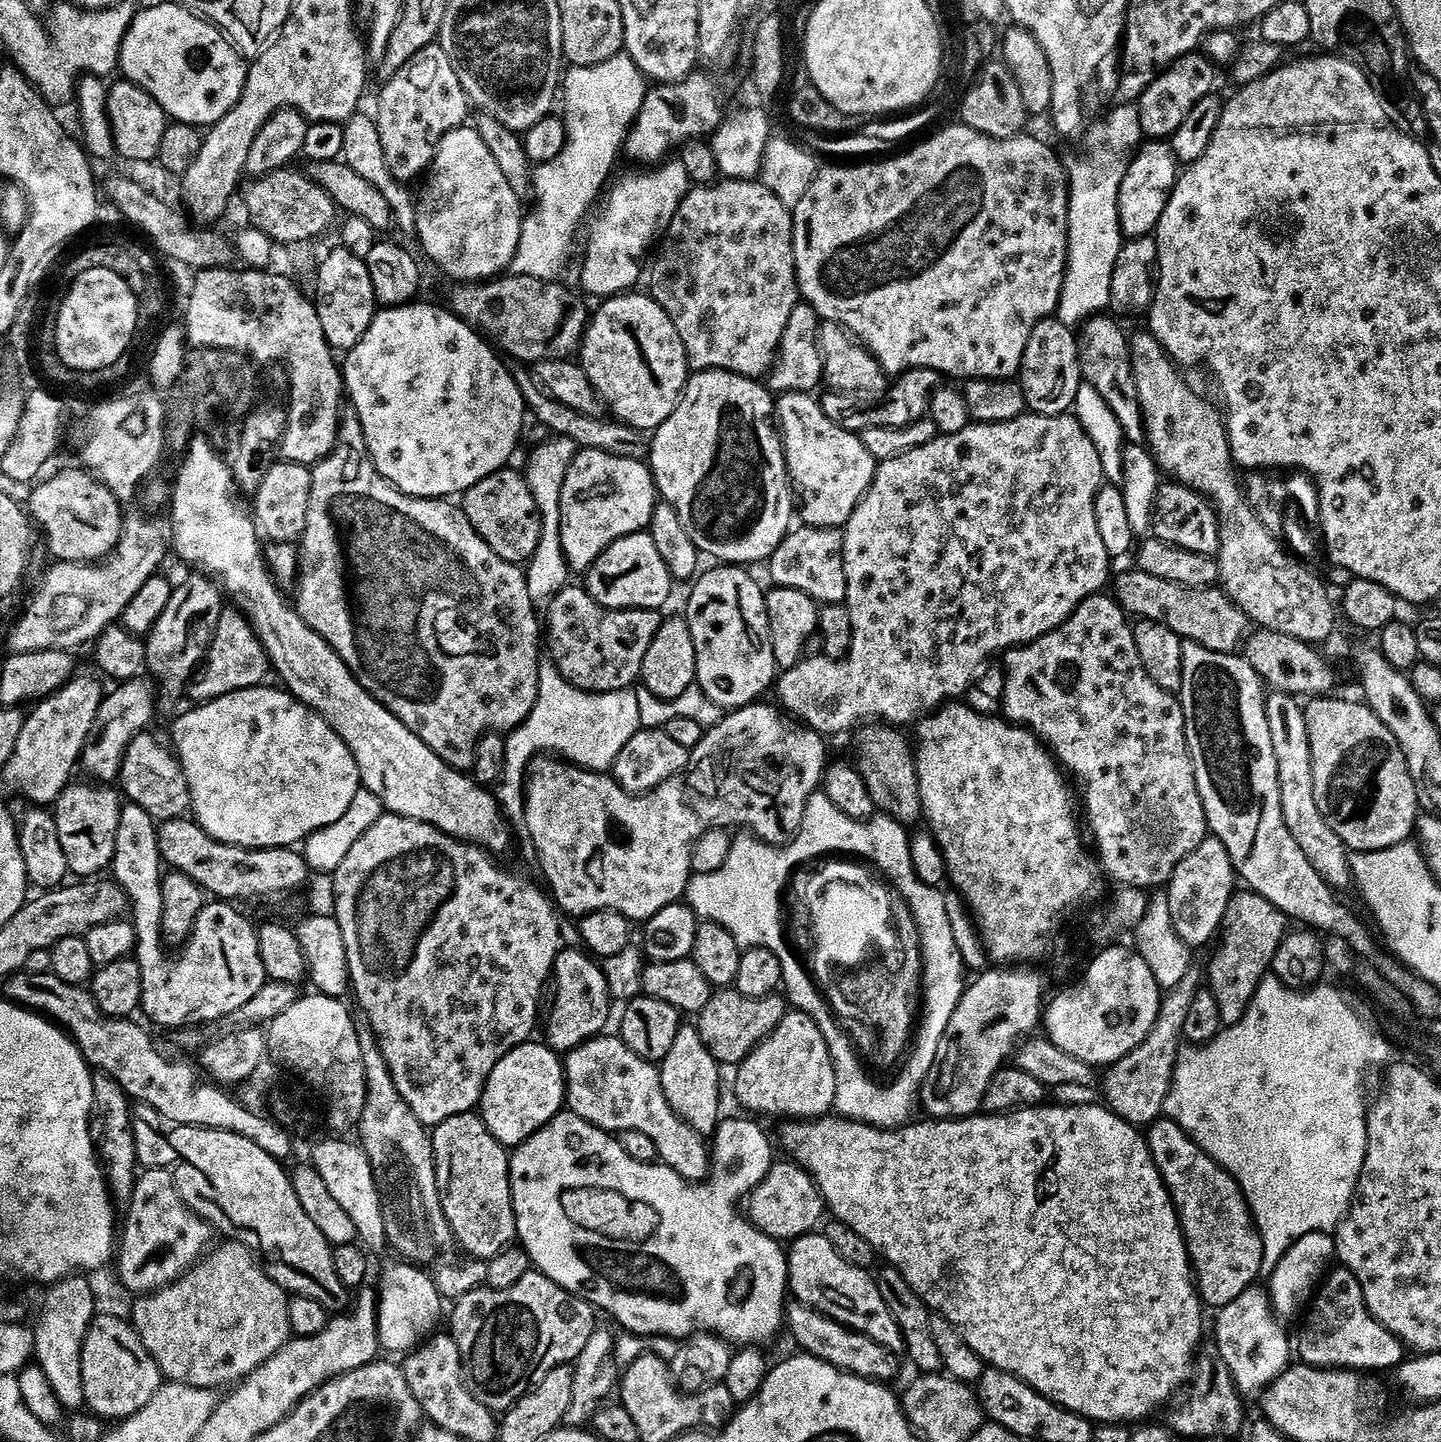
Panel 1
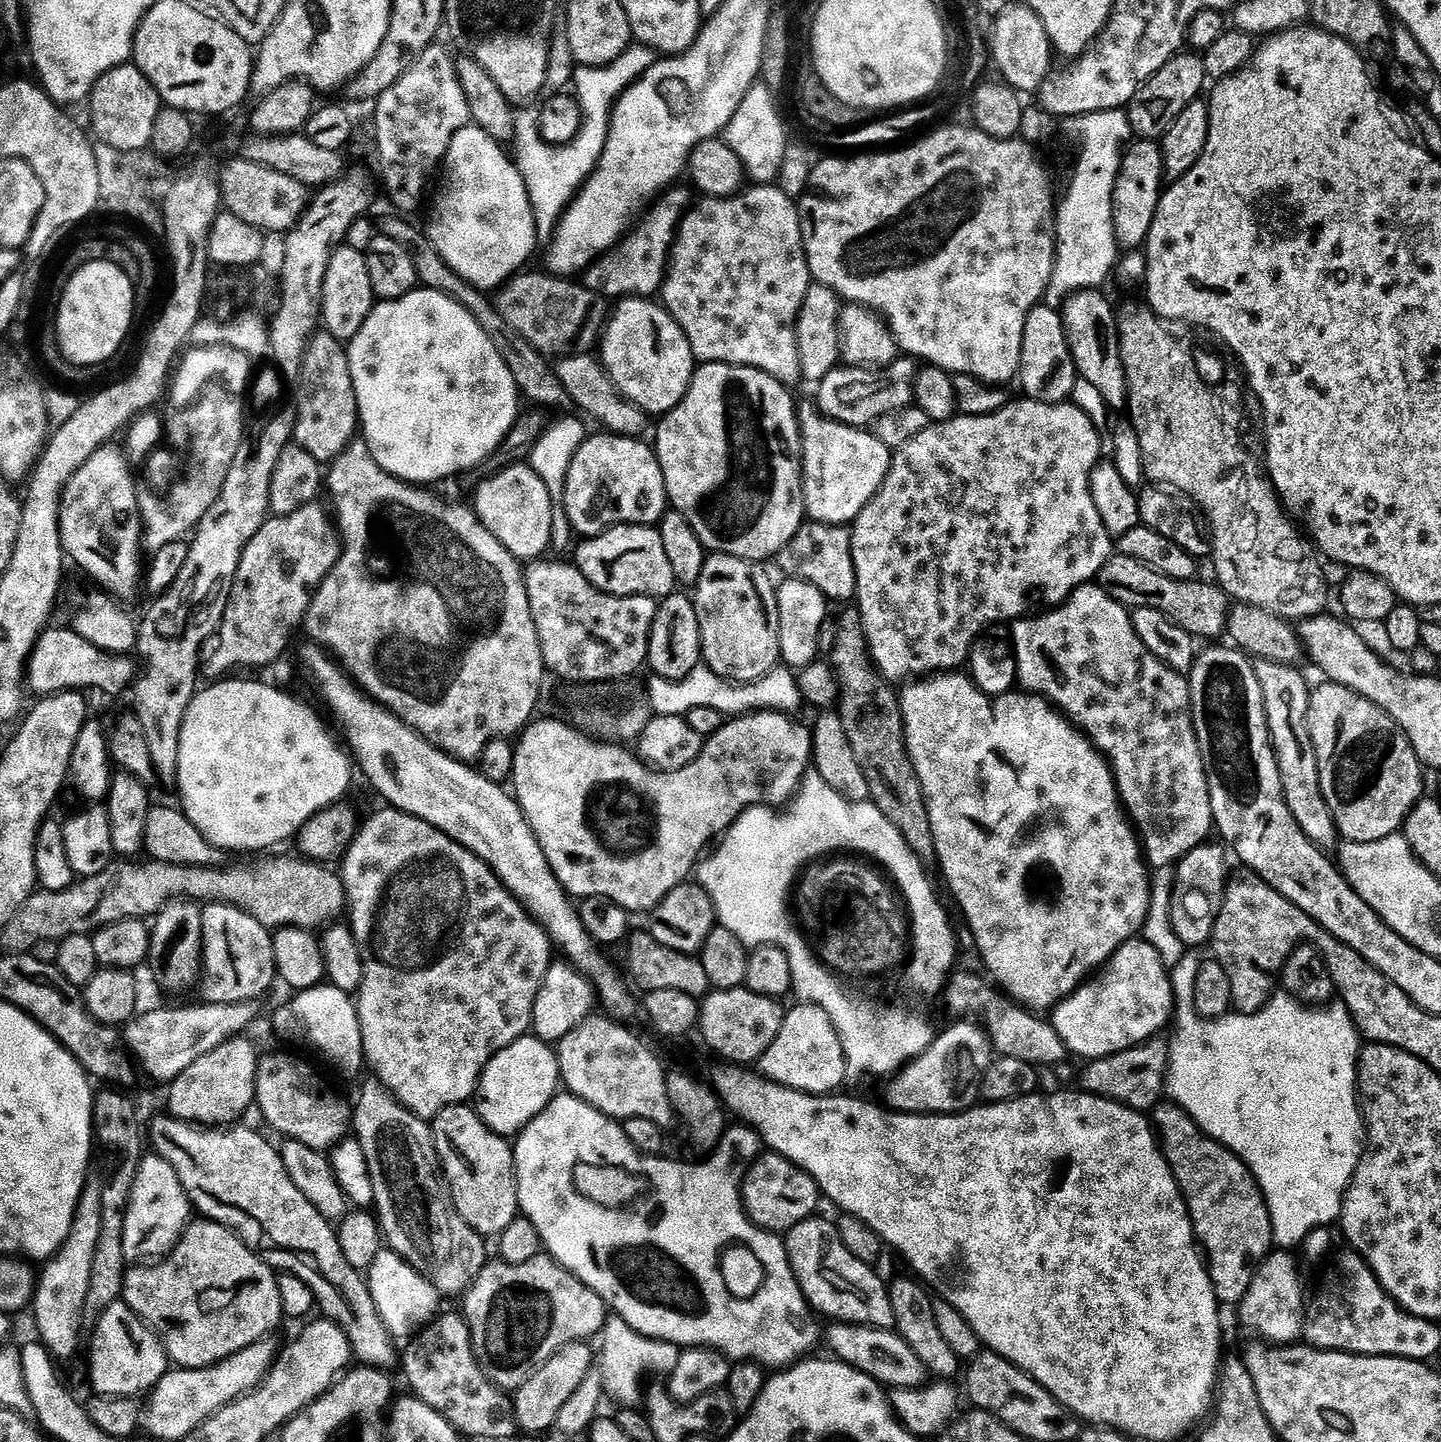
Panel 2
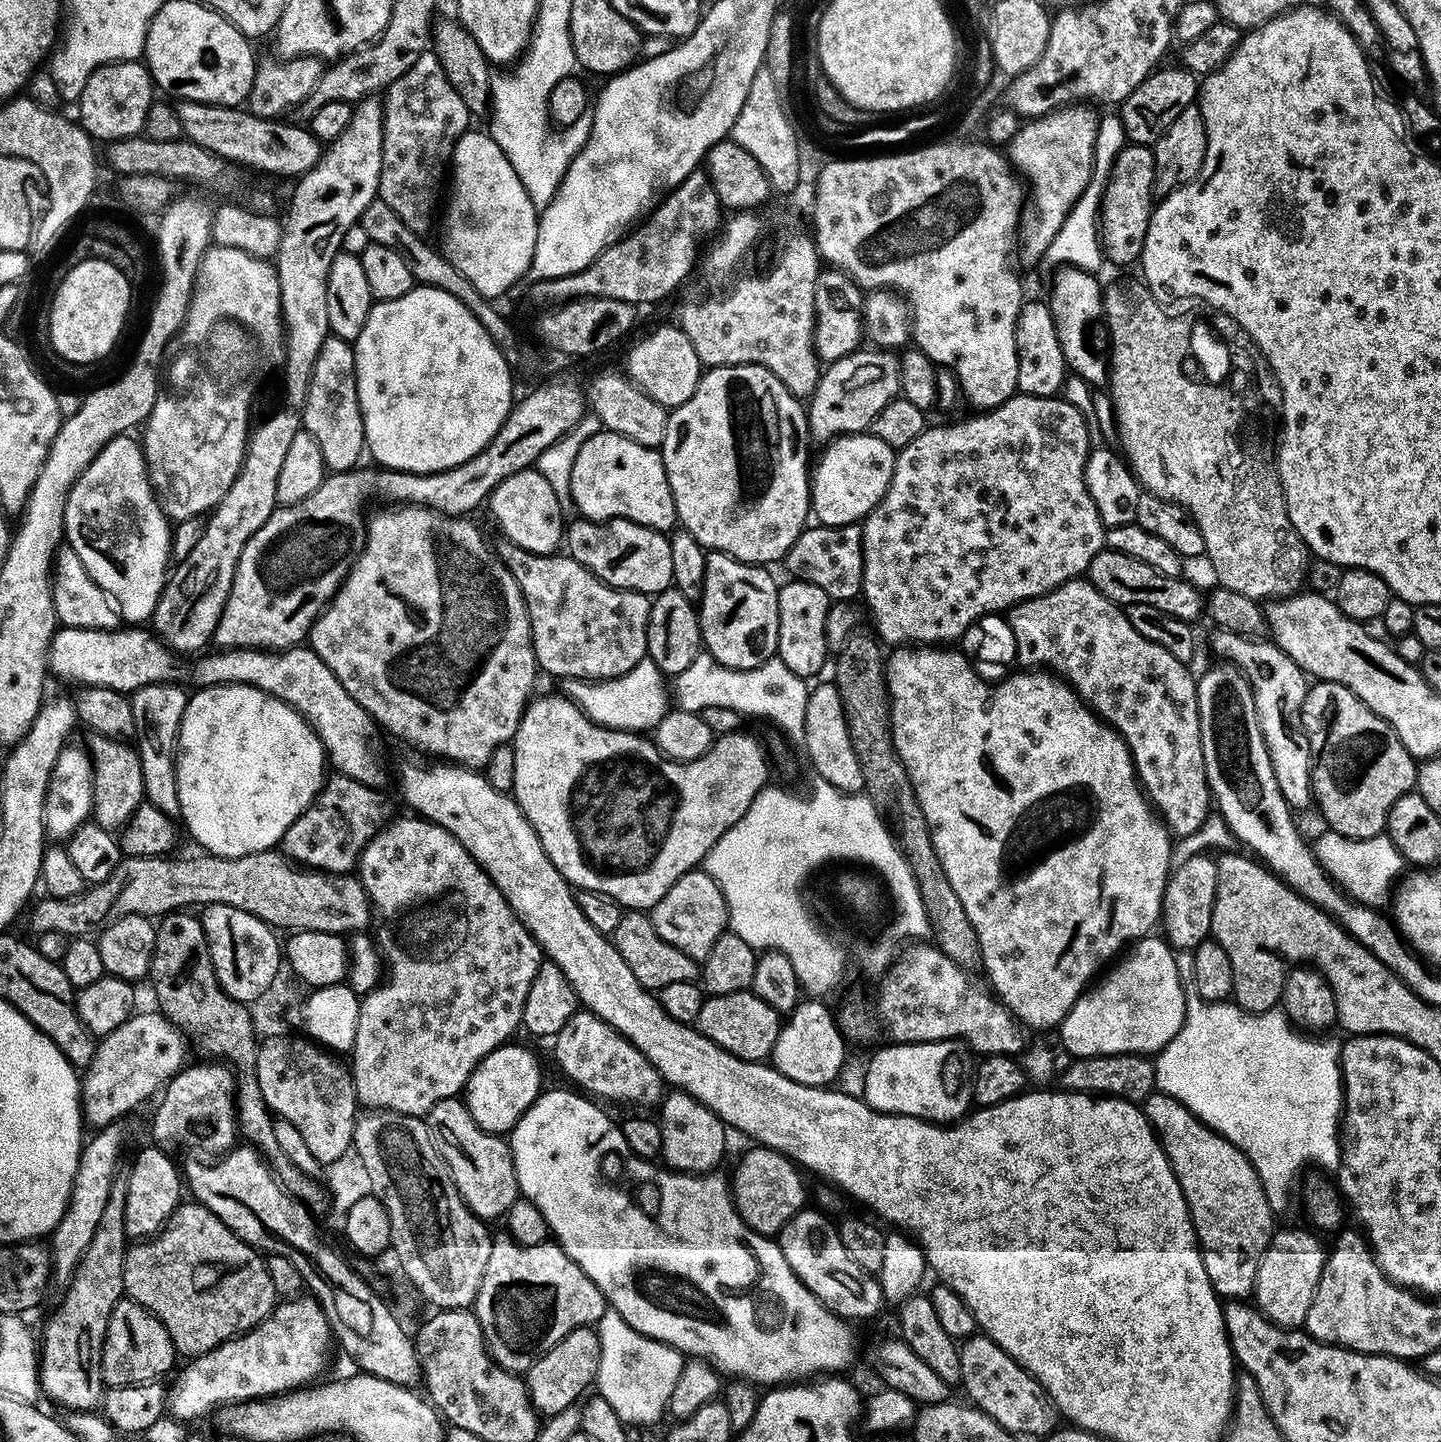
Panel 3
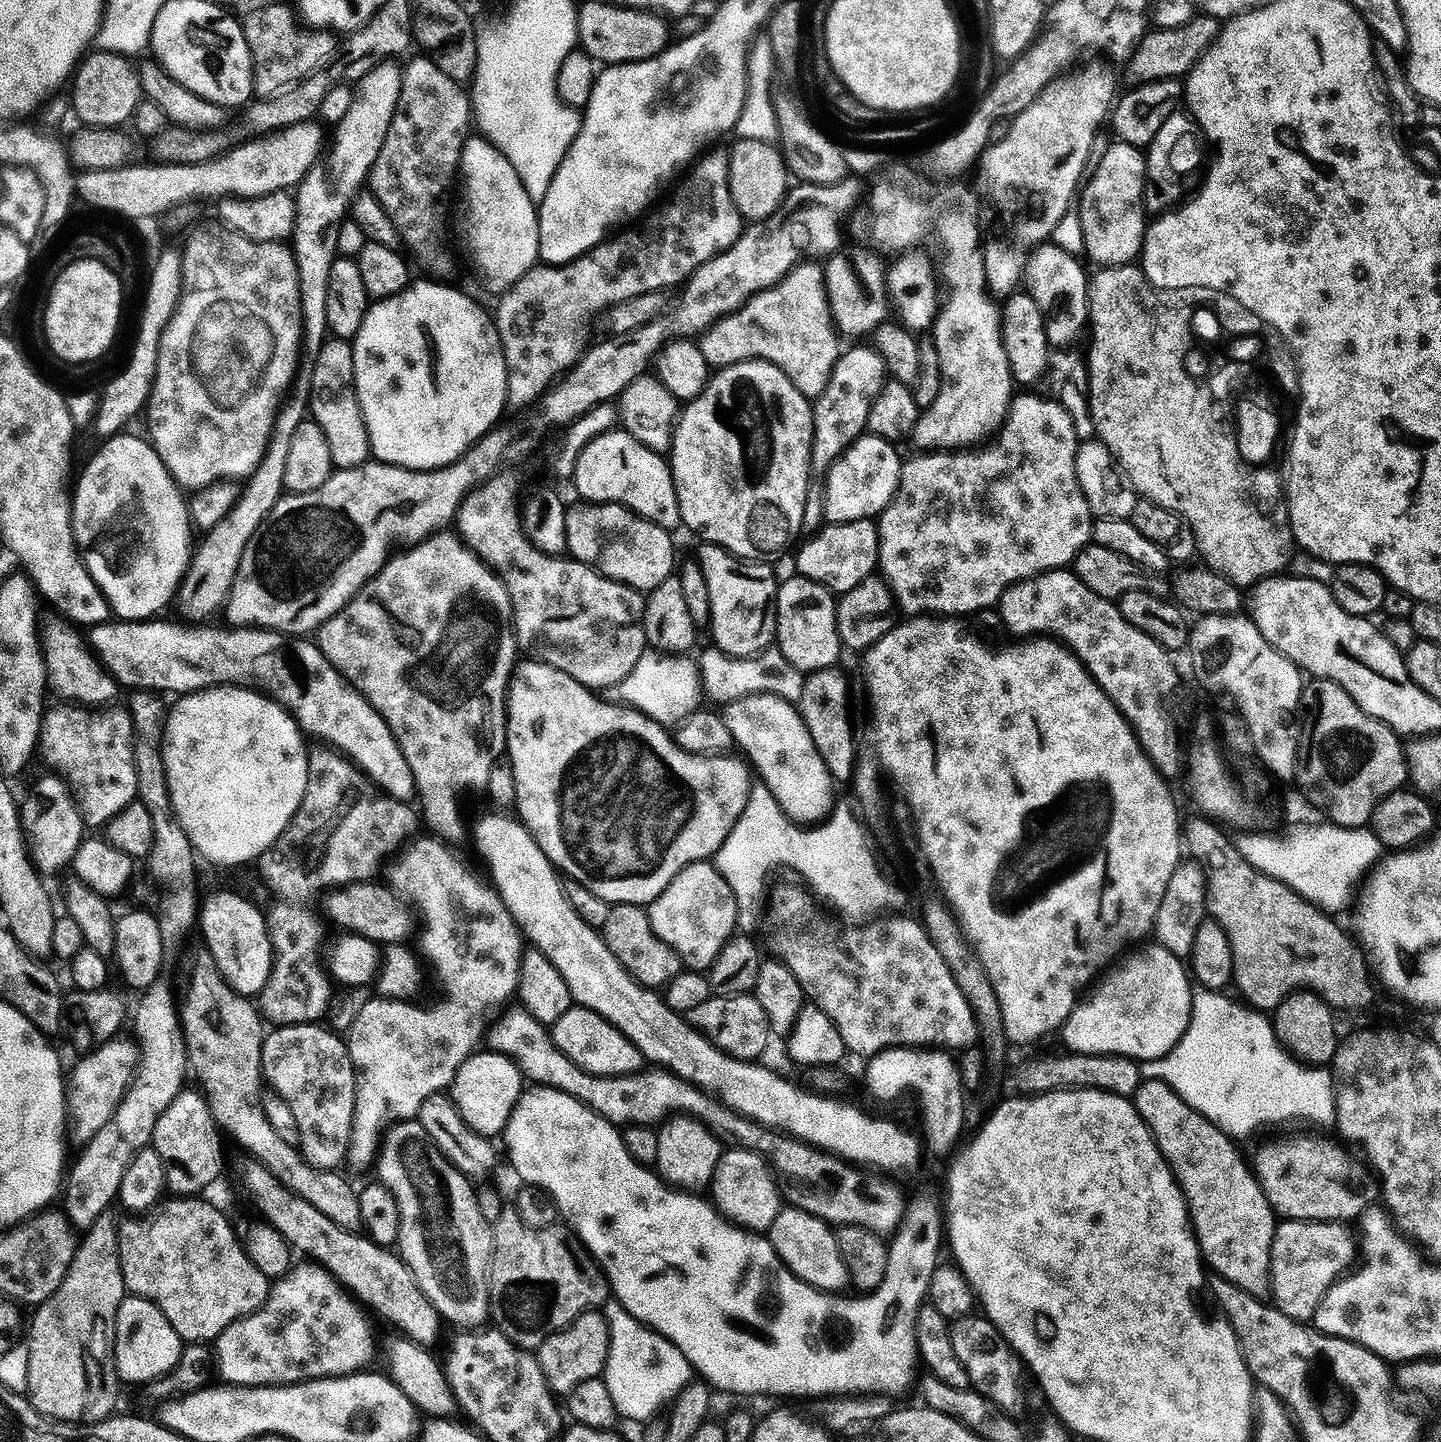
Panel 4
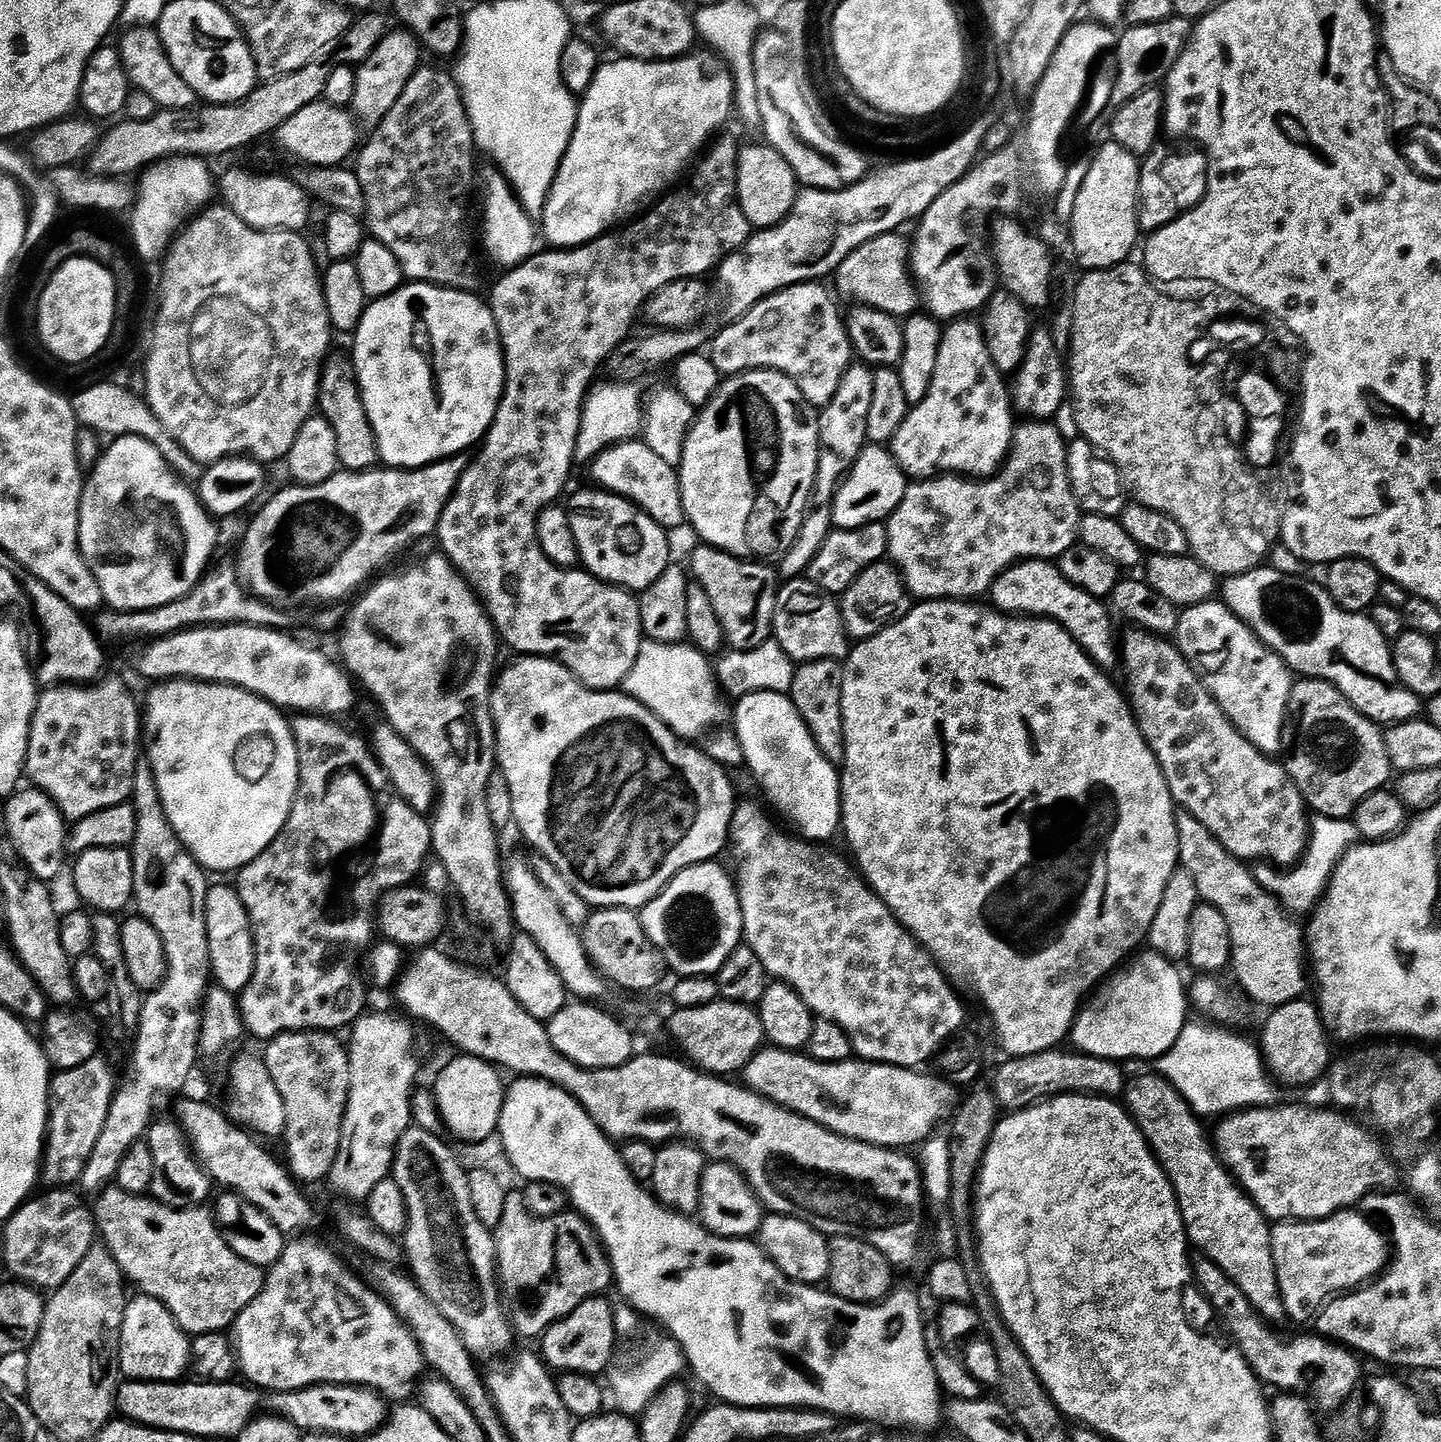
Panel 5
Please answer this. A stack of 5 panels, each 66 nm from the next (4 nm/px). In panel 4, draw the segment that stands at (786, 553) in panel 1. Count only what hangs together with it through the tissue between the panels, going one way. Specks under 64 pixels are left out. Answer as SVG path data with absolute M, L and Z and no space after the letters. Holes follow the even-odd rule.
M875 519L850 521L845 524L825 523L821 532L816 532L800 548L796 556L795 575L809 579L819 586L826 587L837 597L845 596L854 586L862 586L862 582L873 579L880 567L880 525Z

